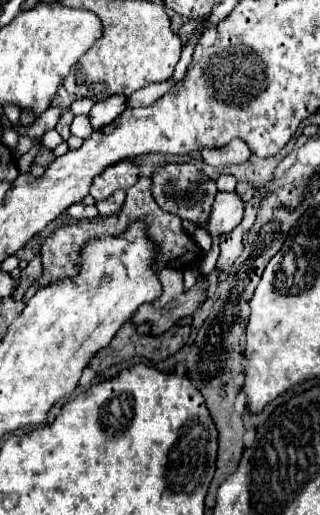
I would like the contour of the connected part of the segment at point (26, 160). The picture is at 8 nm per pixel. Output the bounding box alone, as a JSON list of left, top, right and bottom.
[17,145,41,173]

